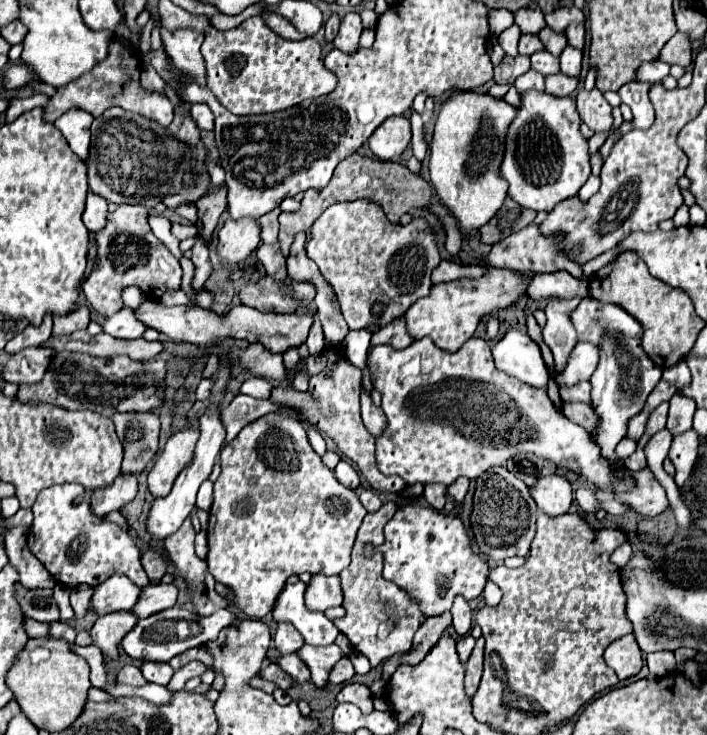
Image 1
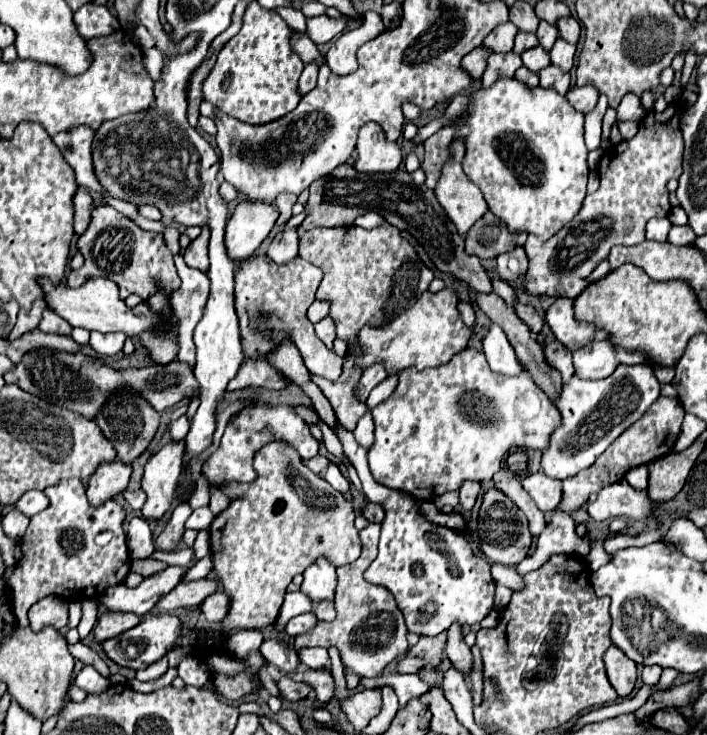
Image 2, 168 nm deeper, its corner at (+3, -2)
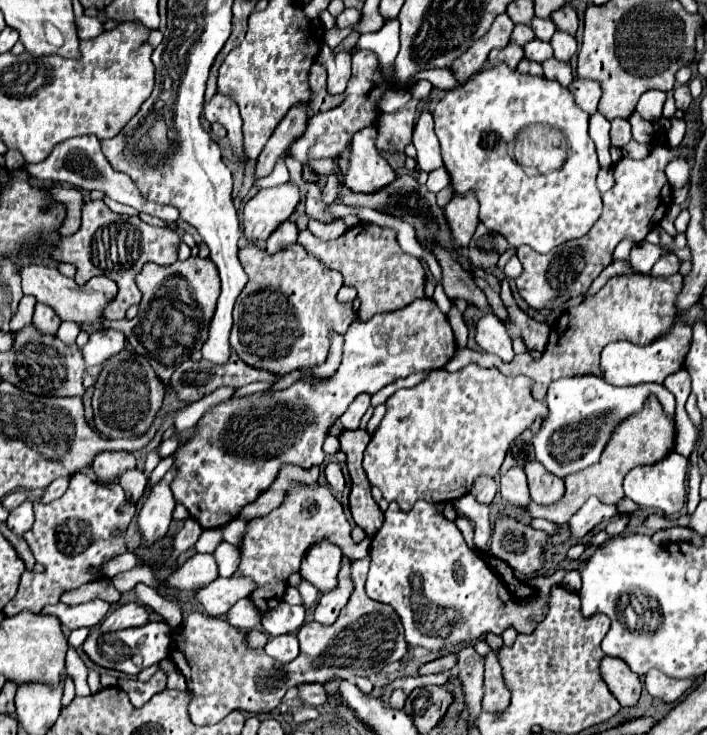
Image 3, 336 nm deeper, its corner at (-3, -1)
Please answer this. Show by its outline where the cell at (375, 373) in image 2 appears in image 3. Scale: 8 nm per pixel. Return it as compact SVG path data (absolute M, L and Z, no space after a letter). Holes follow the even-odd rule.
M360 394L352 404L350 408L342 414L340 422L346 430L356 430L360 426L360 420L364 416L364 412L370 408L370 396L368 394Z

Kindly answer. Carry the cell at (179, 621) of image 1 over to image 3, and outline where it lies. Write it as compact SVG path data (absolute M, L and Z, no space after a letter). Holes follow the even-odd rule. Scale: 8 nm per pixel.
M148 622L146 626L140 626L140 628L126 628L126 630L110 632L110 634L102 634L98 628L92 628L88 634L88 640L82 644L82 650L88 654L88 658L94 664L102 668L136 676L140 670L168 658L170 628L166 622Z

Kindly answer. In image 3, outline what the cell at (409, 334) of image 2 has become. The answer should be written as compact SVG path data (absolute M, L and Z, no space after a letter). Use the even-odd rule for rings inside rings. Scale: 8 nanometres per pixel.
M420 298L412 302L408 308L376 314L368 322L356 320L348 332L344 334L344 354L342 364L334 372L334 376L326 380L312 382L296 382L286 390L276 392L258 392L242 398L230 398L226 402L210 408L194 428L184 432L174 432L180 440L178 450L174 452L174 468L176 476L172 480L172 494L178 504L184 504L204 530L220 528L234 520L240 510L256 500L260 492L266 492L276 480L280 468L284 464L296 464L300 468L320 466L326 458L322 452L322 442L330 430L330 426L346 412L352 400L358 394L376 394L384 386L392 384L398 378L406 378L414 372L430 372L440 370L456 352L454 332L450 328L448 318L438 310L434 300Z

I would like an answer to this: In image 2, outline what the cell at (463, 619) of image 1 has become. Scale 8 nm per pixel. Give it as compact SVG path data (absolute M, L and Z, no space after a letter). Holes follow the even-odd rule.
M452 625L448 629L448 645L446 645L446 655L452 661L452 665L468 675L472 667L472 653L470 647L464 643L464 633L462 625Z

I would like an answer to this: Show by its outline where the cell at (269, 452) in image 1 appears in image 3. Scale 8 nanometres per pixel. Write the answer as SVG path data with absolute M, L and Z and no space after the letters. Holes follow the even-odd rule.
M318 484L294 488L286 496L280 508L276 508L274 512L266 516L254 518L248 524L246 536L242 540L242 548L240 548L242 562L240 562L238 572L242 576L250 576L256 582L258 590L254 590L254 594L250 596L256 608L260 612L268 612L270 608L282 602L282 596L288 586L288 576L300 570L300 560L304 552L314 542L320 542L322 538L340 546L342 552L354 560L368 556L370 540L364 538L360 544L354 544L350 532L352 528L346 520L342 504L332 496L332 492L326 486L318 486Z

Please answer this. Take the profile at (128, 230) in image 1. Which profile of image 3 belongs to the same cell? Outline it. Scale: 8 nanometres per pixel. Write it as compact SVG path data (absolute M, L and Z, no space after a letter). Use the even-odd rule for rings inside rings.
M86 200L82 208L82 226L76 234L62 238L54 250L52 258L58 262L68 262L76 266L76 284L82 286L94 276L108 276L118 284L118 294L112 304L104 310L106 320L124 318L126 310L132 304L138 304L142 294L134 282L136 274L142 270L146 262L154 262L160 266L170 266L178 260L178 234L168 228L154 228L144 224L138 216L126 216L112 212L102 200Z

